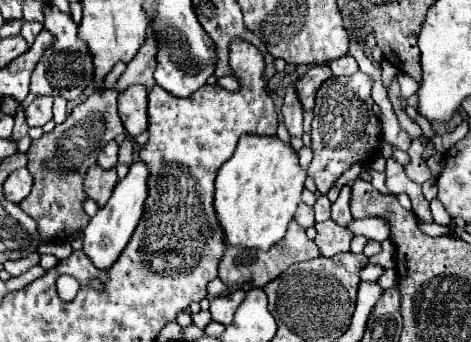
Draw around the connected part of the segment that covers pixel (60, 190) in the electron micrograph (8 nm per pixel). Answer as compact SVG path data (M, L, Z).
M147 38L143 48L139 48L135 60L127 64L127 70L121 74L113 88L105 88L103 92L93 92L83 104L75 106L67 120L55 126L53 132L43 134L39 140L31 142L27 150L29 166L27 170L33 174L33 190L19 204L29 216L33 216L39 224L39 232L43 242L65 242L73 232L85 230L89 224L89 216L83 212L81 202L87 198L83 192L83 176L91 164L97 162L103 146L113 140L117 134L123 134L125 128L117 114L117 94L127 90L133 84L141 84L147 90L155 86L153 70L155 70L155 54L157 42L155 38Z

